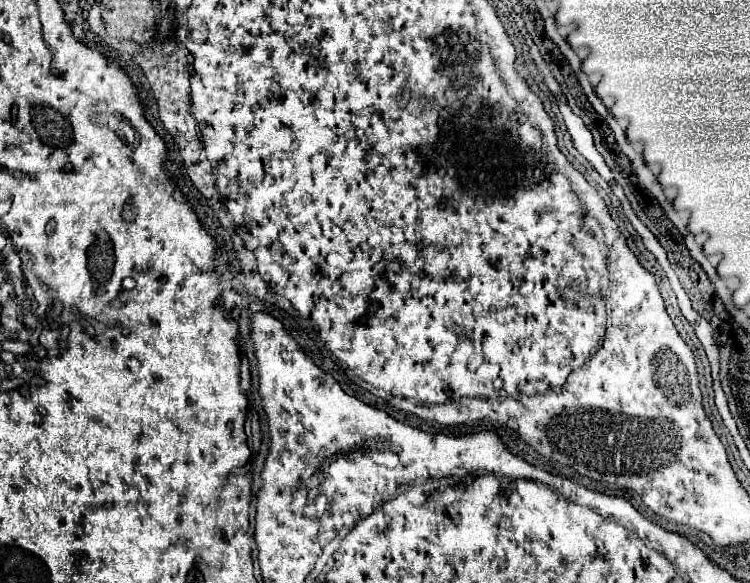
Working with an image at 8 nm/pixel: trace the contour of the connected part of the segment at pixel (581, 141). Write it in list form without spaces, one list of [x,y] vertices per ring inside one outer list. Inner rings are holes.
[[[560,97],[559,109],[561,114],[564,115],[566,128],[572,138],[574,147],[596,168],[596,171],[607,183],[613,185],[615,180],[612,176],[612,172],[606,165],[603,157],[596,150],[592,132],[588,130],[582,119],[574,114],[564,101],[563,97]]]

